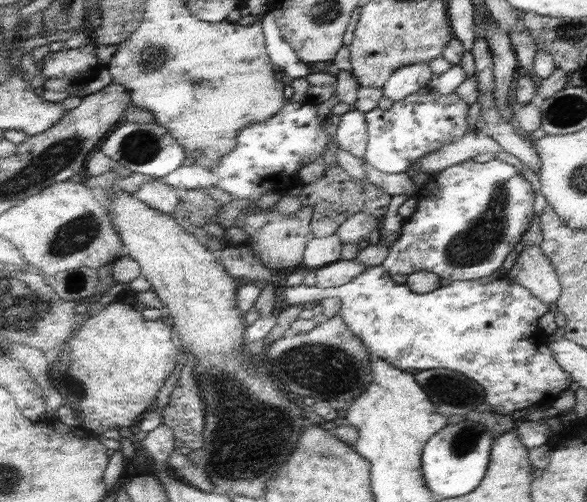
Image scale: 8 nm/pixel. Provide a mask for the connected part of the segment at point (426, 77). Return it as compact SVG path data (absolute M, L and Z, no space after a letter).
M414 63L398 69L384 85L384 95L395 102L416 94L419 89L429 88L433 71L428 63Z

